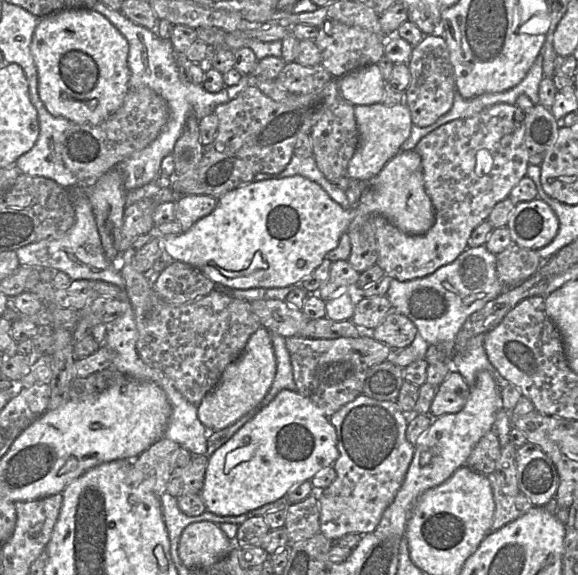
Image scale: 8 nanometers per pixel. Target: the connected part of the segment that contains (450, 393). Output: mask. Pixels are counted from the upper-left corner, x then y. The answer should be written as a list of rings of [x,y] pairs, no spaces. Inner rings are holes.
[[[452,370],[437,387],[428,415],[437,418],[444,414],[461,411],[469,398],[470,392],[471,386],[456,370]]]

